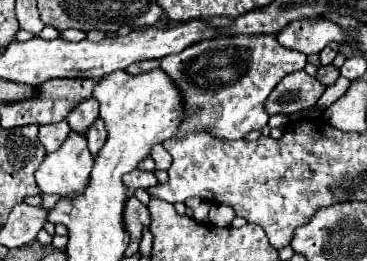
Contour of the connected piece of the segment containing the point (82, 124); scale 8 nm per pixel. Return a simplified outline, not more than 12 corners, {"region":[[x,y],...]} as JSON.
{"region":[[95,97],[85,99],[67,123],[75,133],[85,135],[97,117]]}

